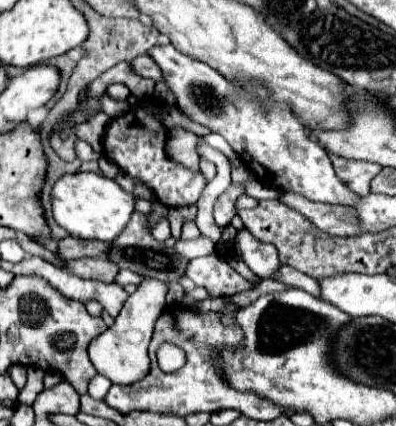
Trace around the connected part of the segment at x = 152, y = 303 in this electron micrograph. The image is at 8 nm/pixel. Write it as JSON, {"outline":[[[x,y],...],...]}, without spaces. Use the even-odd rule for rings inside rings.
{"outline":[[[143,279],[133,295],[125,301],[119,317],[115,319],[115,325],[109,327],[103,335],[91,341],[89,345],[89,359],[97,373],[107,377],[115,385],[129,385],[137,383],[147,375],[151,369],[151,361],[147,355],[147,347],[153,335],[155,319],[161,315],[165,309],[165,295],[167,295],[167,285],[159,283],[159,279]]]}

